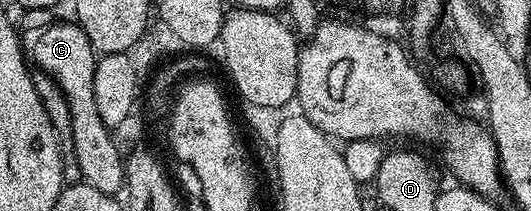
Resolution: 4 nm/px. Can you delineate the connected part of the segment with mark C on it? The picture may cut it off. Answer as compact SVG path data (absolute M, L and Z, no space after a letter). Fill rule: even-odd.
M72 20L59 21L38 29L24 30L23 48L26 58L34 66L37 64L36 68L46 73L67 99L67 107L71 111L71 139L81 181L104 193L120 194L125 184L123 153L117 150L117 145L109 134L112 133L110 126L99 119L99 111L95 107L95 67L98 54L80 25Z

